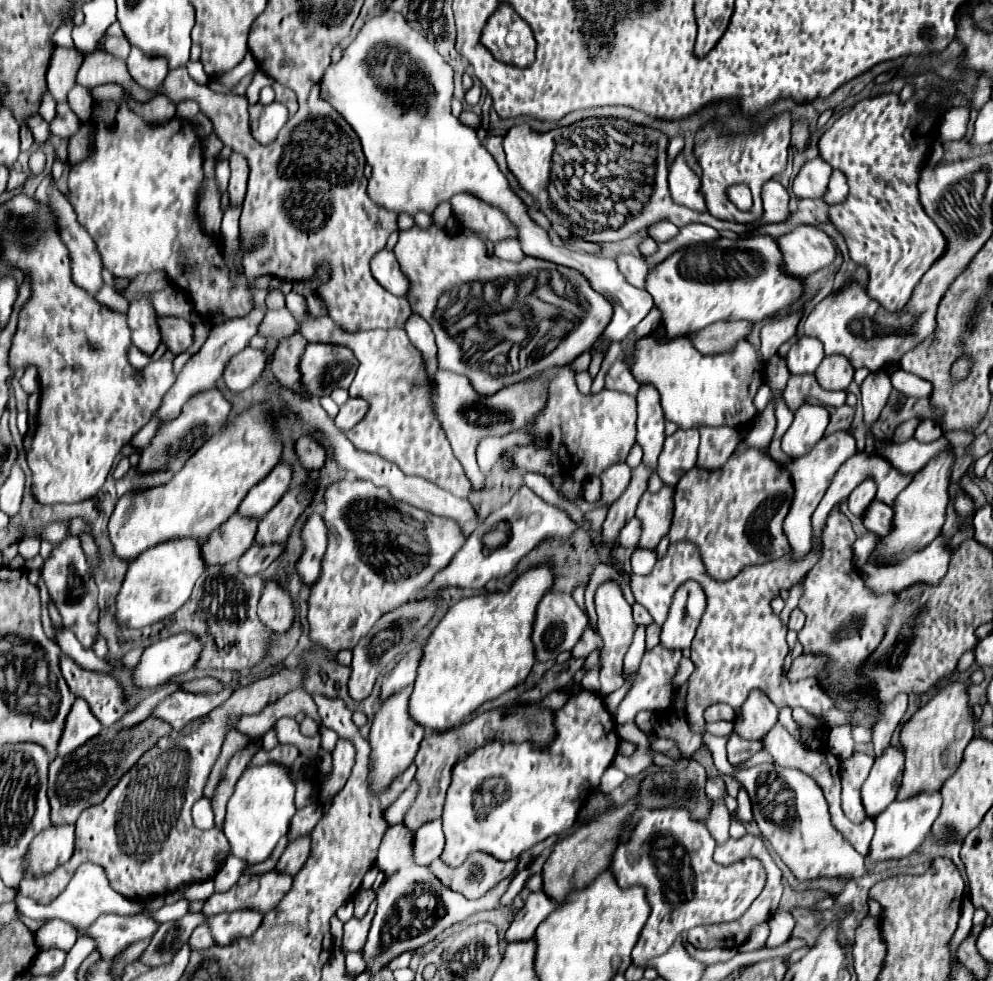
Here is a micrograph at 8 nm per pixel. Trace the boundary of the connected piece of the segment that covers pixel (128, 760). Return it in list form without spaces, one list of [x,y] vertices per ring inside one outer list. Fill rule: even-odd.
[[[147,717],[131,729],[121,729],[115,723],[111,727],[103,727],[103,731],[95,739],[89,739],[73,753],[65,757],[55,757],[49,765],[51,821],[75,823],[85,807],[101,803],[119,783],[119,779],[129,771],[129,767],[133,767],[143,757],[143,753],[149,751],[161,737],[169,735],[171,729],[173,727],[169,723],[157,717]]]

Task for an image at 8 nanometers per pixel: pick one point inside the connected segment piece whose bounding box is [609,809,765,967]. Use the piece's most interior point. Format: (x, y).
(668, 853)

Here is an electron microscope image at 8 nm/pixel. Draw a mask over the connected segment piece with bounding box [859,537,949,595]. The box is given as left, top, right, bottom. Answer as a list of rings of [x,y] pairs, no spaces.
[[[937,537],[933,543],[907,557],[899,565],[875,567],[861,565],[859,575],[865,587],[871,587],[873,593],[891,593],[913,585],[915,581],[939,581],[949,565],[949,547],[943,537]]]

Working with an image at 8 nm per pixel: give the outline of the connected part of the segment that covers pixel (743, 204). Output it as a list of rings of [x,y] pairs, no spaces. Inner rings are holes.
[[[744,184],[730,187],[730,193],[727,193],[730,201],[740,210],[747,211],[752,205],[752,195],[748,186]]]

